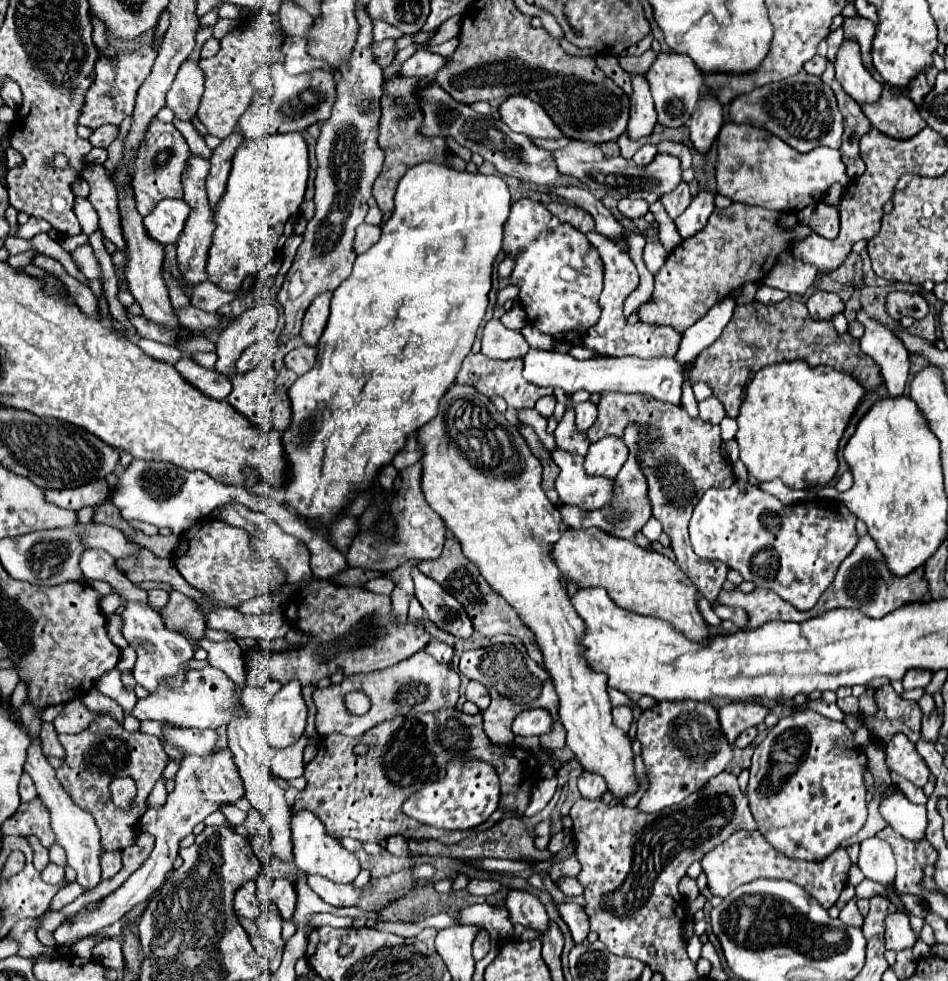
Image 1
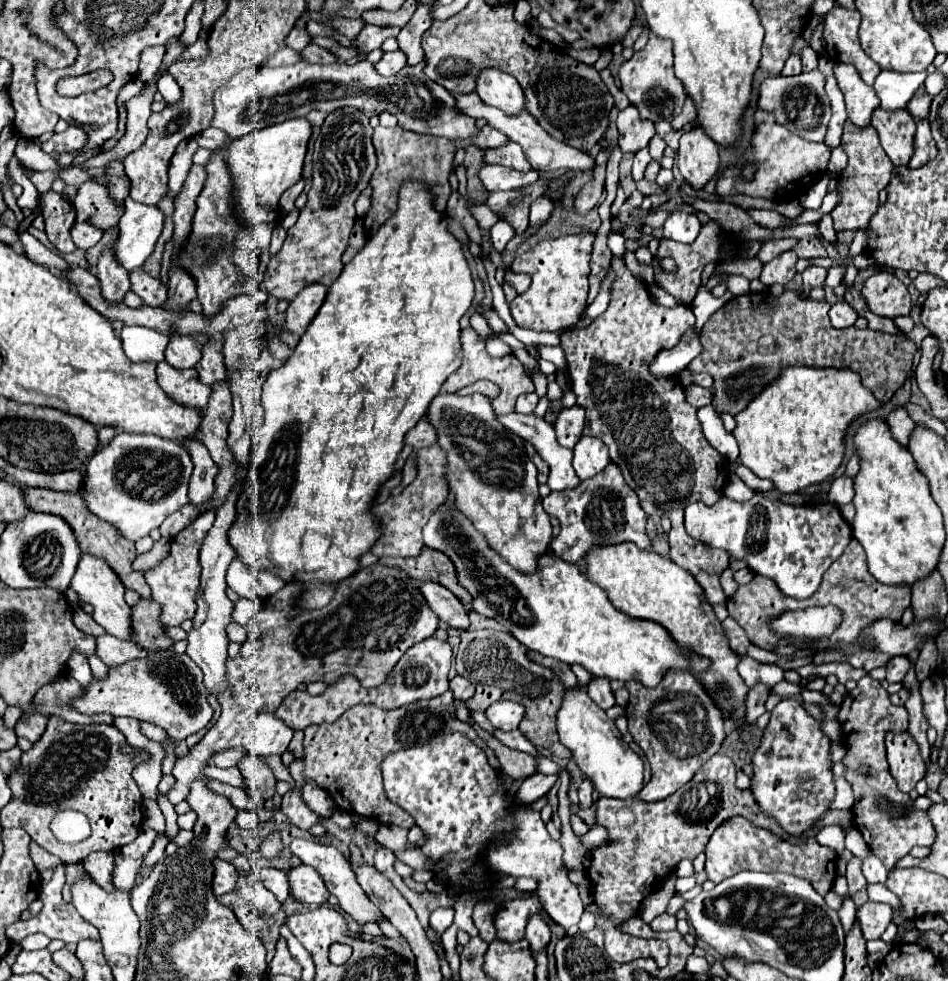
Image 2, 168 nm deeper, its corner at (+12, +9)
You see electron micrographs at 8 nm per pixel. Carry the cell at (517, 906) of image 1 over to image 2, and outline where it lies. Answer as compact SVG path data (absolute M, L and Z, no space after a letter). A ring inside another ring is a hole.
M532 914L526 924L526 940L530 942L532 952L542 950L550 942L550 926L544 922L540 914Z

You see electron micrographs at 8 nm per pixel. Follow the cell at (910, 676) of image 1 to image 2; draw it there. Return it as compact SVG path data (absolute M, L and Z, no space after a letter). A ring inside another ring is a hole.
M894 656L888 660L886 664L886 680L892 682L902 682L904 676L908 674L908 670L912 668L912 660L908 656Z

